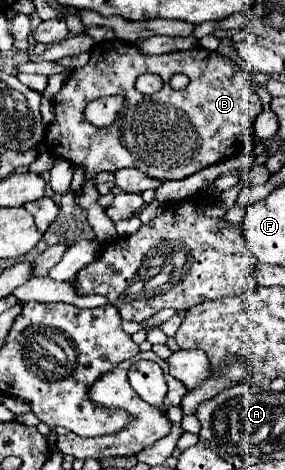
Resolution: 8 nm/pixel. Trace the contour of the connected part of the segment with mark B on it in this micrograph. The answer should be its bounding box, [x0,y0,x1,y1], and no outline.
[45,39,263,245]

